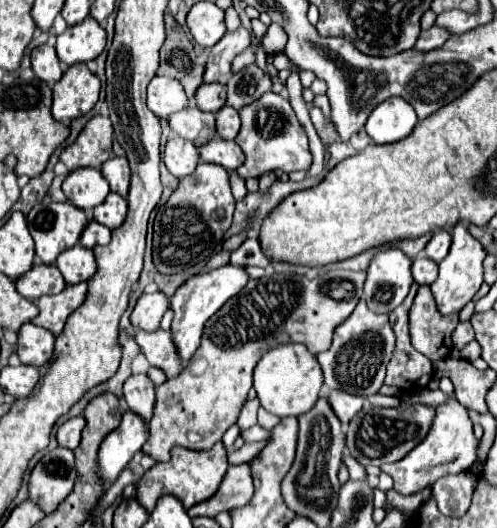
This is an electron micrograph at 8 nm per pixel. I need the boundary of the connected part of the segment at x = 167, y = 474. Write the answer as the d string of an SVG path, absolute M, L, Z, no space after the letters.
M217 442L211 450L173 448L169 462L155 464L137 482L137 498L141 500L141 504L143 504L143 508L147 512L153 512L159 496L171 494L171 496L175 496L175 498L181 500L181 504L185 506L185 510L189 510L191 506L195 506L195 504L203 502L203 500L211 498L217 492L217 488L219 488L225 472L227 472L227 452L225 452L223 442Z

